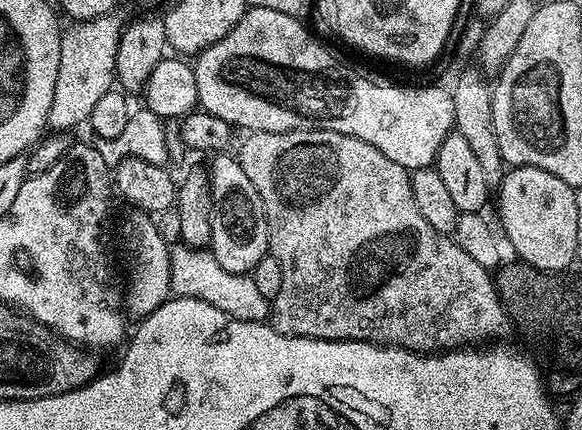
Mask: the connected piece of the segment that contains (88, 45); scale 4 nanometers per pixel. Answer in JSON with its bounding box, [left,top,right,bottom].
[48,16,123,131]

